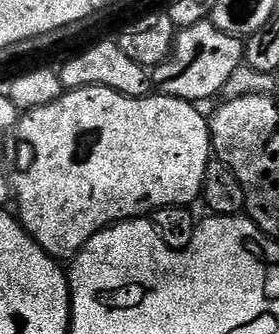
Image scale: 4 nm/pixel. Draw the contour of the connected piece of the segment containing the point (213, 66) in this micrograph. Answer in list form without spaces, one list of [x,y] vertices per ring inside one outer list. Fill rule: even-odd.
[[[212,21],[197,23],[179,30],[170,56],[160,66],[153,68],[152,83],[161,94],[198,105],[201,99],[220,94],[243,63],[244,43],[239,36],[216,29]]]

